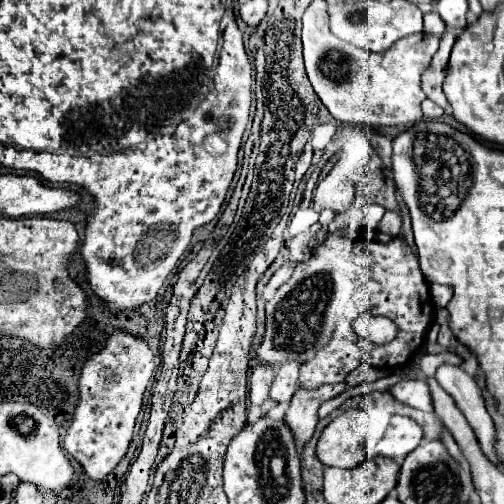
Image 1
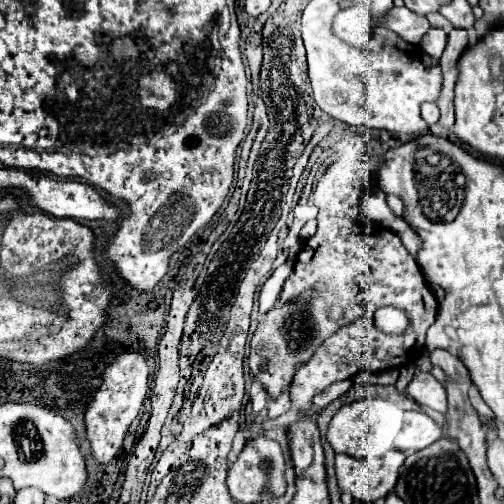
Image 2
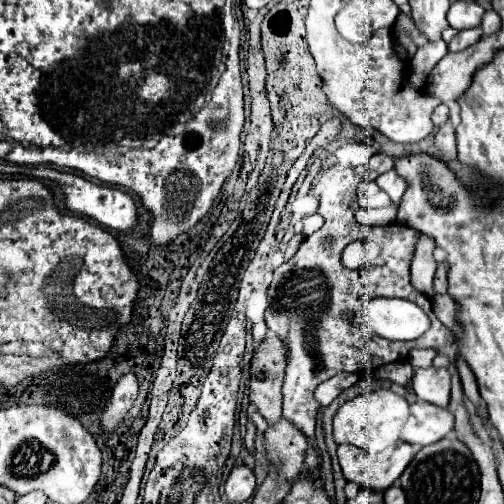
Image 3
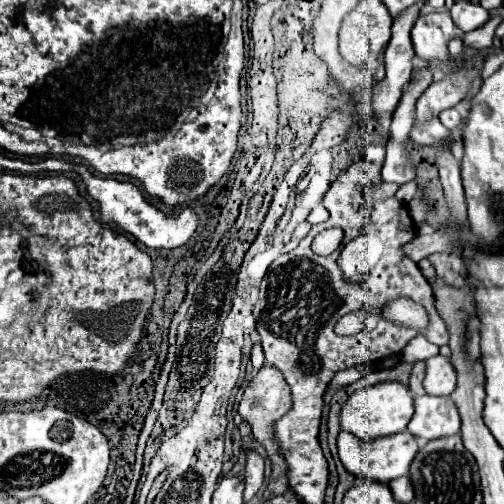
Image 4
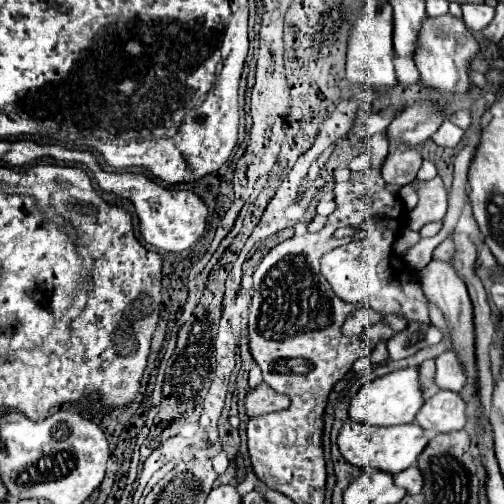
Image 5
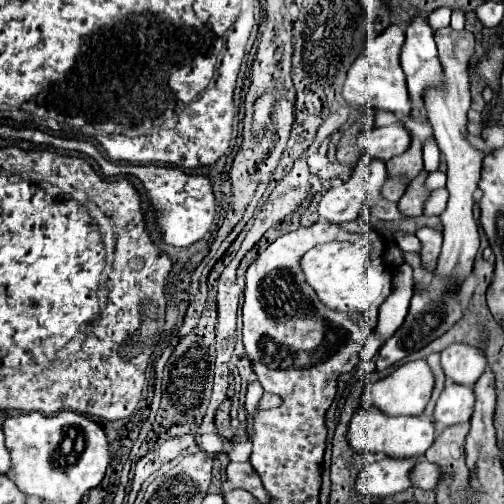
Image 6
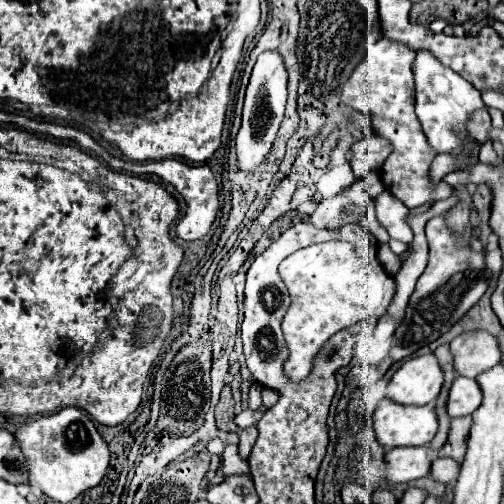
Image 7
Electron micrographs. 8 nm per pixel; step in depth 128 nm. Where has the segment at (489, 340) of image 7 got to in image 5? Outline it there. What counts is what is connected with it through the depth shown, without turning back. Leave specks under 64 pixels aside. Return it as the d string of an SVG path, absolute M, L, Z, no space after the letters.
M446 350L438 356L436 360L438 370L436 370L436 384L442 390L452 390L460 392L466 384L466 372L462 368L462 360L454 350Z

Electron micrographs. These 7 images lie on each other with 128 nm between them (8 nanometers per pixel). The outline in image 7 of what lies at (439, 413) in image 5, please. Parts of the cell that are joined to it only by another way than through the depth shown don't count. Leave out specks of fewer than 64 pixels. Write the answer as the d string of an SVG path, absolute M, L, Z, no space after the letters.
M458 376L452 384L450 398L448 398L448 414L452 418L472 414L480 406L480 386L476 380L468 380Z

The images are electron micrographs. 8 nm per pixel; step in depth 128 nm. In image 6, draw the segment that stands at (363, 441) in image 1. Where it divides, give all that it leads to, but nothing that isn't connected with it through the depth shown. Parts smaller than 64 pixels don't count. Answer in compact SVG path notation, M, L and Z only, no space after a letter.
M412 360L406 362L402 366L398 366L390 376L378 380L372 386L372 392L364 392L364 408L376 406L380 410L384 410L390 416L418 416L424 412L430 396L432 396L432 388L434 388L434 376L432 370L428 368L426 360Z

